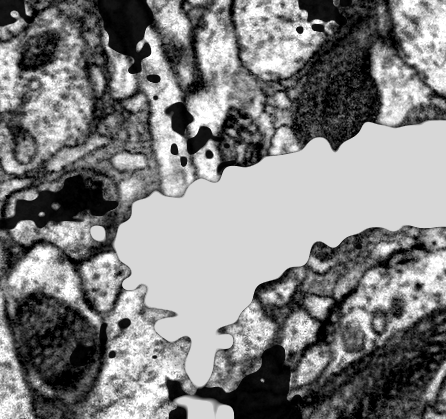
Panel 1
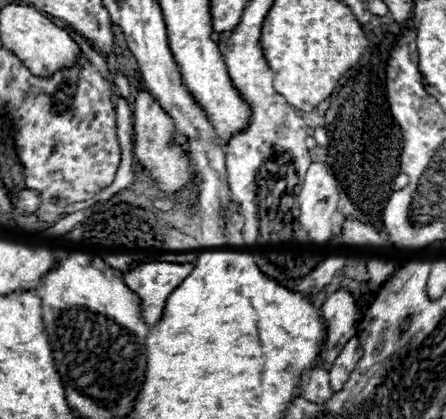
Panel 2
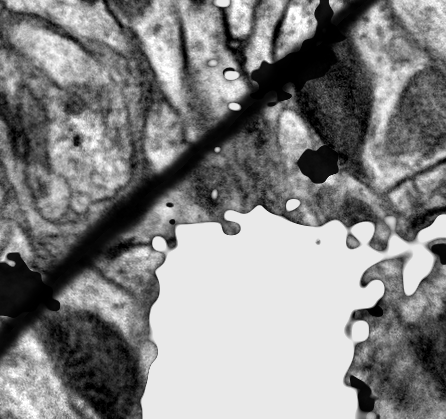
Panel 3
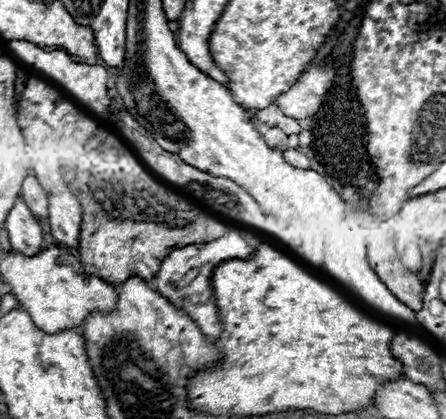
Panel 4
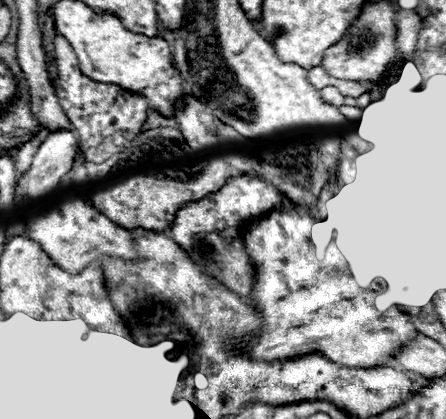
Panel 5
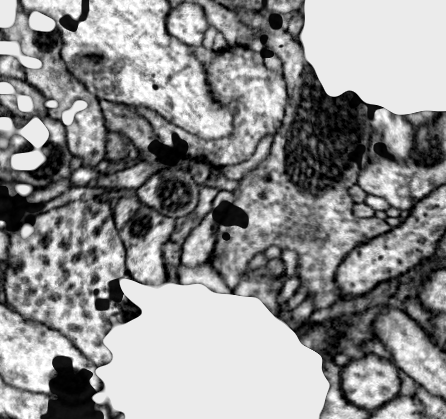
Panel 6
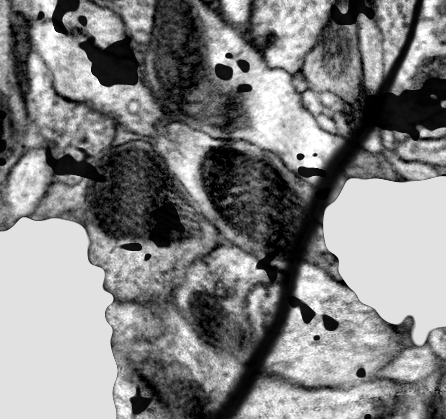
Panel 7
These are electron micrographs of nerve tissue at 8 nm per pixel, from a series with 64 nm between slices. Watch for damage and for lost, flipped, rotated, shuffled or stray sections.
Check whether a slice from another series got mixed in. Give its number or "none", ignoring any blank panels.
6

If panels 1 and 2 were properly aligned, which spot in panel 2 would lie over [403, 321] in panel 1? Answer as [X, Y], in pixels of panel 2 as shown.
[436, 306]

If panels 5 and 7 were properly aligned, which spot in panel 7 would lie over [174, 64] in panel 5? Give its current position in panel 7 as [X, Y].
[143, 83]

